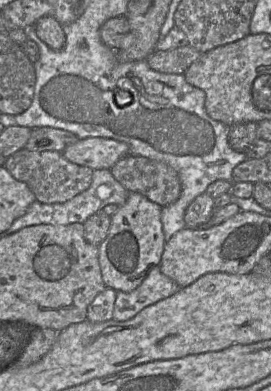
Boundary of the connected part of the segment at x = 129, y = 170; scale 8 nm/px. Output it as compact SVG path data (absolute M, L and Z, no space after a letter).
M128 155L110 171L126 190L139 193L161 207L176 202L181 196L178 174L164 162Z

